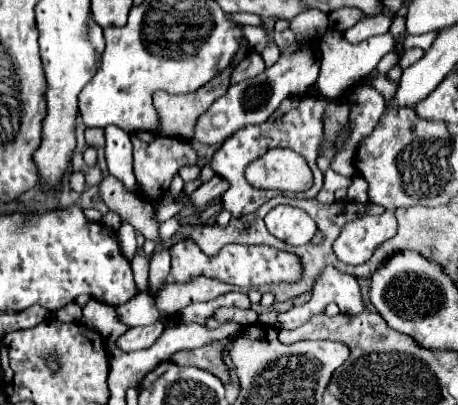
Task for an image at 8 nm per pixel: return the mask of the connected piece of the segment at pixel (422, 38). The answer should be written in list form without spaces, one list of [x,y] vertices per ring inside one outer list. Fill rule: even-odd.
[[[433,32],[431,35],[417,35],[413,37],[412,35],[409,35],[404,41],[403,50],[405,51],[410,48],[422,48],[422,50],[426,51],[431,47],[436,36],[436,32]]]

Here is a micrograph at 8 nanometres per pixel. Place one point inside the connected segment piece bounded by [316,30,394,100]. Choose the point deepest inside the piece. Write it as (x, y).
(343, 64)

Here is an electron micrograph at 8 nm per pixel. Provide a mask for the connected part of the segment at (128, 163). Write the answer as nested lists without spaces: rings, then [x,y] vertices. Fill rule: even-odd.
[[[116,126],[104,128],[106,132],[106,160],[108,170],[112,176],[116,176],[128,192],[134,192],[136,178],[132,172],[132,144],[128,138],[128,132]]]

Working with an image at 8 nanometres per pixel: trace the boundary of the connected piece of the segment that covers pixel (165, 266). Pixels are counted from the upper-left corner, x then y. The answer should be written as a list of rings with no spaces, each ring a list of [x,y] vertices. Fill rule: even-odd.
[[[160,248],[150,256],[150,294],[154,294],[154,290],[164,282],[168,272],[170,272],[170,254],[166,248]]]

